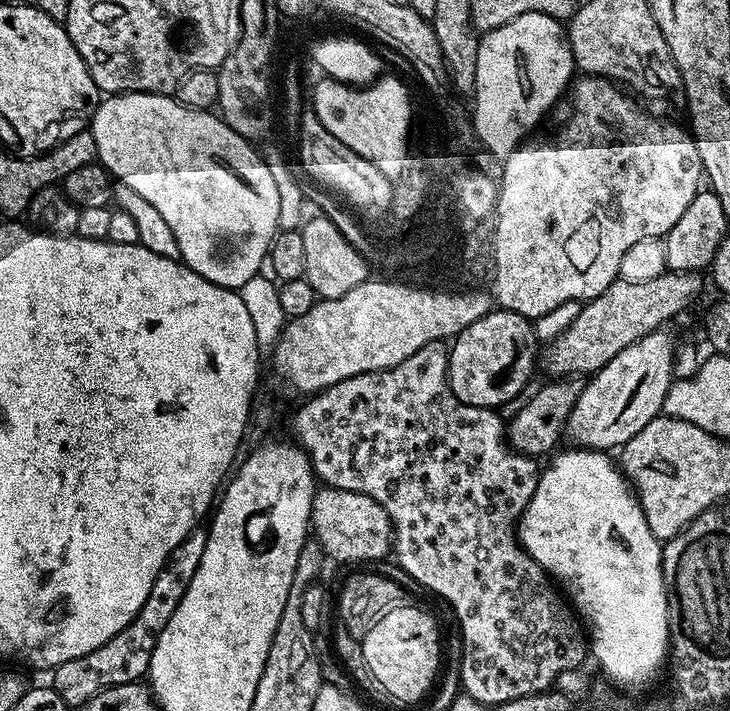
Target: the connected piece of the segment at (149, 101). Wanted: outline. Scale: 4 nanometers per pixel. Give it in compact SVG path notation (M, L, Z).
M121 92L101 99L99 106L96 107L96 113L91 118L90 131L94 134L94 146L99 163L103 164L119 183L130 186L130 190L134 190L137 194L142 194L142 198L146 198L146 202L151 202L162 213L162 218L170 226L170 230L174 230L174 242L178 242L180 260L187 264L189 268L193 268L198 274L202 274L202 278L206 278L218 286L238 290L243 284L250 282L250 278L257 276L261 269L265 267L268 247L271 246L278 231L278 225L281 223L278 186L274 182L274 174L270 174L270 170L266 166L263 155L259 151L255 152L252 149L255 147L236 133L215 111L188 108L168 94Z

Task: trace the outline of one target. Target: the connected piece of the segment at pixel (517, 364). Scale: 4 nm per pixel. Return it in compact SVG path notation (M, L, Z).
M489 310L489 312L482 318L478 318L470 326L466 326L466 330L462 330L451 341L450 351L448 354L448 381L450 382L450 390L462 402L466 402L470 406L478 406L479 408L491 408L493 410L503 409L503 404L508 404L524 387L528 384L528 379L532 376L532 367L537 367L538 364L538 339L536 336L536 329L533 321L527 316L518 314L517 312L509 312L507 310Z

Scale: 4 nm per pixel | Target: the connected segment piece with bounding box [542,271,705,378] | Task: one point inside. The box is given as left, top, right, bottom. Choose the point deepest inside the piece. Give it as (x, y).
(627, 311)

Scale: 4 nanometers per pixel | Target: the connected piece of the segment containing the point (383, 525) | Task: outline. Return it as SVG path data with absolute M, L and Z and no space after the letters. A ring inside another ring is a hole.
M321 487L312 500L311 531L329 561L356 564L359 560L383 560L393 551L392 520L374 498L341 488Z

